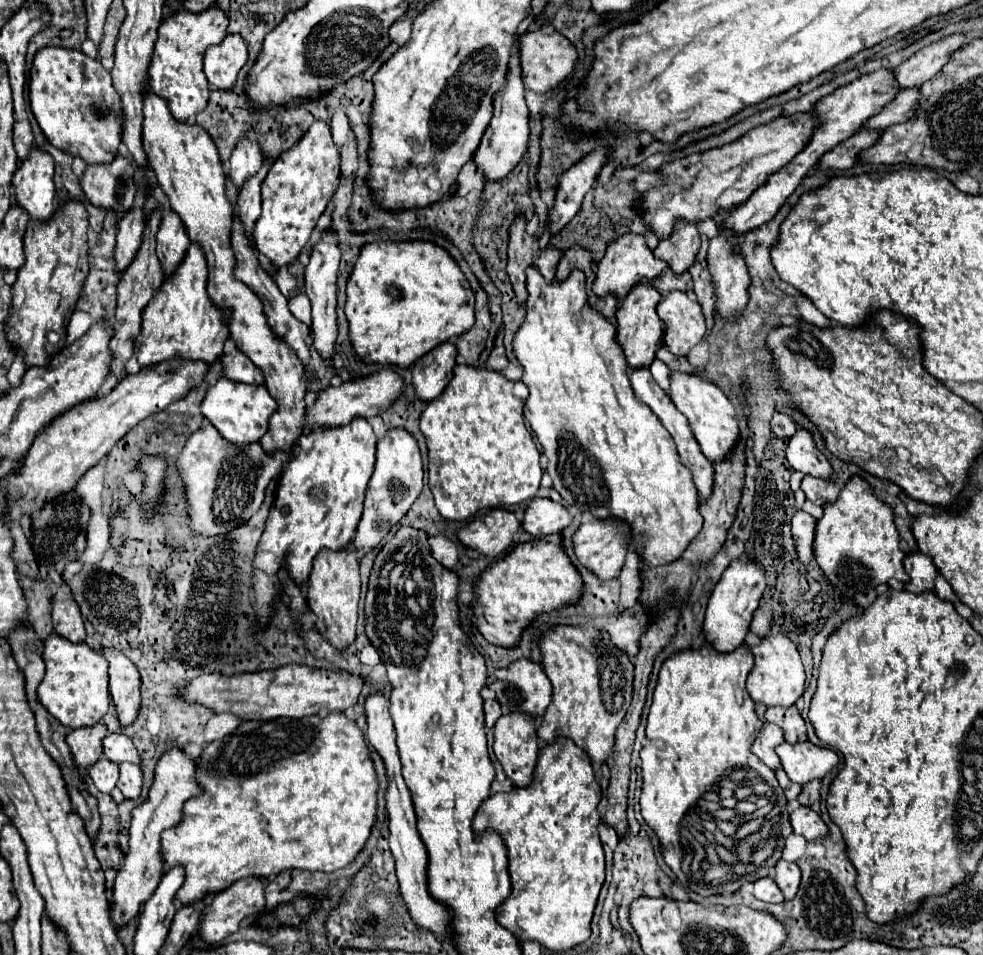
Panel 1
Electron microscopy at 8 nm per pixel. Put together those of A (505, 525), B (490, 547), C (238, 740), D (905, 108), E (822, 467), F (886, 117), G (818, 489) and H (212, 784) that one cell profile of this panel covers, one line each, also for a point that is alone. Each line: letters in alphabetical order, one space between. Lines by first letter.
A B
C H
D F
E
G

